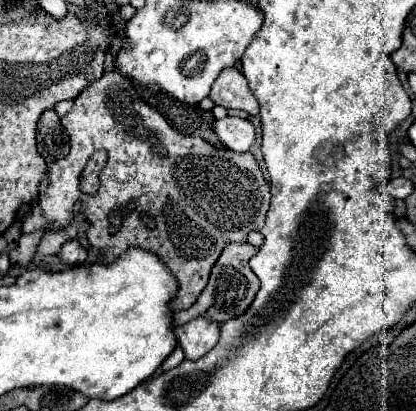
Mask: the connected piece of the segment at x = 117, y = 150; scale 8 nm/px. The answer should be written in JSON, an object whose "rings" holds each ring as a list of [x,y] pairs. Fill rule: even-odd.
{"rings":[[[113,68],[105,72],[97,82],[91,82],[77,96],[73,108],[61,118],[61,124],[69,134],[71,150],[65,158],[57,160],[51,166],[49,170],[51,184],[45,190],[45,194],[39,194],[45,216],[53,220],[53,224],[49,224],[45,230],[51,228],[59,230],[67,226],[75,200],[81,202],[81,212],[89,222],[87,228],[89,244],[101,248],[103,252],[99,260],[109,262],[121,256],[127,246],[139,246],[155,252],[179,280],[179,292],[171,304],[173,310],[185,310],[193,306],[197,296],[207,286],[211,268],[221,256],[223,248],[231,242],[247,242],[249,232],[261,230],[271,200],[269,184],[263,178],[263,172],[249,150],[245,154],[237,154],[227,148],[217,148],[221,144],[217,140],[217,134],[213,132],[211,112],[205,112],[199,106],[185,106],[183,102],[177,102],[167,94],[157,94],[157,96],[149,92],[139,92],[139,94],[135,92],[133,84],[123,74],[117,74],[117,70]],[[99,148],[107,150],[109,160],[99,178],[101,180],[99,192],[95,196],[87,196],[79,190],[79,174],[85,168],[89,156]]]}

